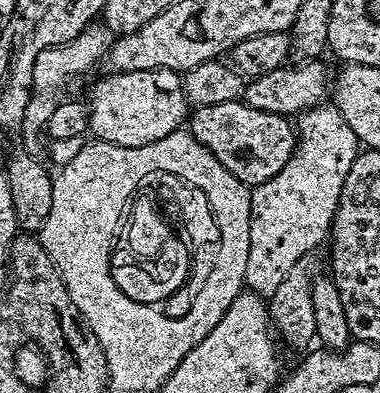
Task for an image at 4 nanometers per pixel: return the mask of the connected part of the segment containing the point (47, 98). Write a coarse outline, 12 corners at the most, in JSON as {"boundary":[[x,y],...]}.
{"boundary":[[93,24],[74,44],[34,60],[22,134],[47,127],[64,85],[103,59],[114,41]]}

